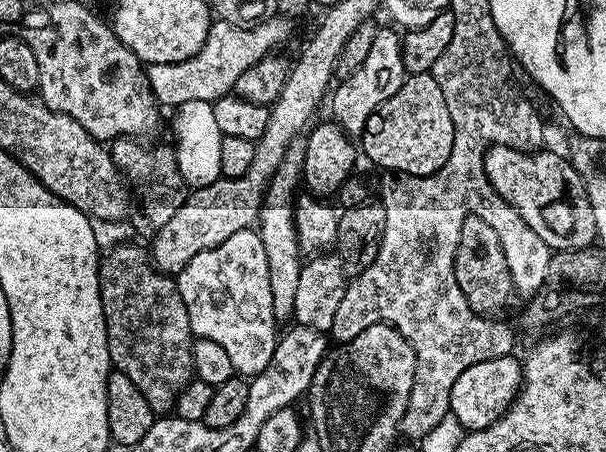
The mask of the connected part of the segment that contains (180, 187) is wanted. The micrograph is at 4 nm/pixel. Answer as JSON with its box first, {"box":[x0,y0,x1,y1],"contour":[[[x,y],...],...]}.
{"box":[109,137,189,235],"contour":[[[116,137],[114,141],[110,142],[109,148],[111,151],[111,158],[113,159],[113,163],[117,168],[119,168],[119,172],[123,174],[130,192],[133,194],[134,200],[135,197],[139,200],[139,206],[132,208],[129,213],[129,220],[131,222],[132,227],[135,229],[136,234],[142,235],[142,233],[148,233],[148,235],[154,235],[161,231],[161,227],[165,227],[165,223],[169,223],[169,219],[173,219],[173,215],[177,215],[177,207],[181,207],[181,203],[185,203],[185,199],[187,198],[187,194],[189,192],[189,188],[185,179],[181,177],[181,171],[178,170],[177,159],[175,158],[174,148],[170,144],[167,145],[147,145],[151,143],[144,143],[140,138],[137,137]]]}

